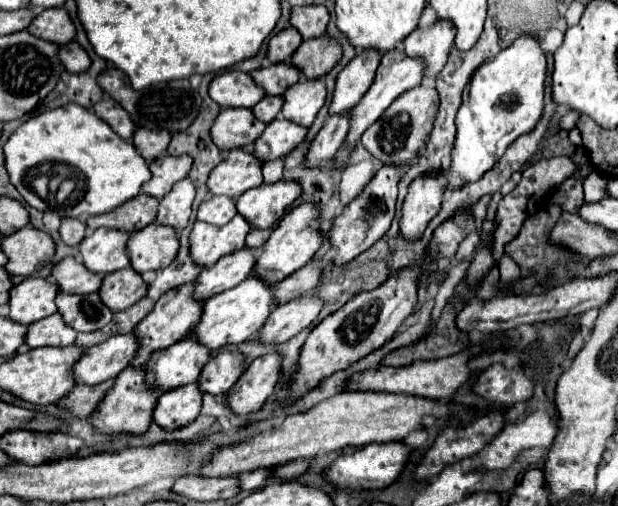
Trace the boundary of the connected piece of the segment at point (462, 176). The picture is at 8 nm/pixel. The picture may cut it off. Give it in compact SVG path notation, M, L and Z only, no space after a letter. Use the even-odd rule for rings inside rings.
M520 36L510 48L498 52L494 60L488 60L474 72L468 86L468 98L462 100L456 114L452 162L440 172L448 182L446 188L454 190L480 180L518 136L536 126L544 106L544 76L546 54L542 52L540 42L532 40L532 36Z

